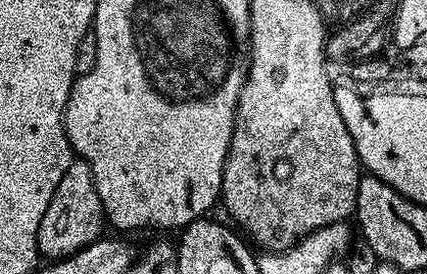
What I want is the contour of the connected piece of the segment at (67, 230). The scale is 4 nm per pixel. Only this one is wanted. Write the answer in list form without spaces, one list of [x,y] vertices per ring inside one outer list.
[[[80,158],[74,159],[63,173],[51,202],[47,202],[47,214],[39,222],[37,231],[37,250],[45,258],[64,258],[74,255],[88,244],[94,244],[102,235],[101,227],[106,227],[105,211],[95,190],[95,178],[91,178],[91,166]]]

